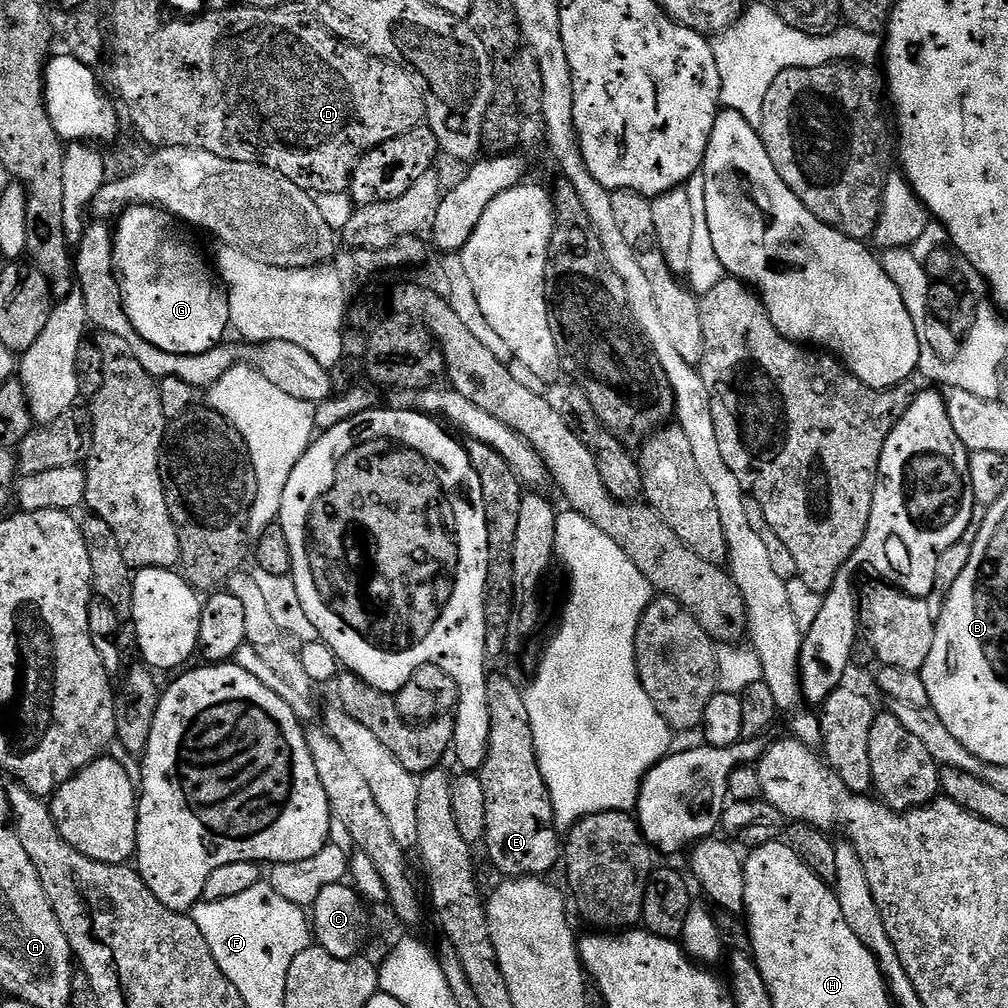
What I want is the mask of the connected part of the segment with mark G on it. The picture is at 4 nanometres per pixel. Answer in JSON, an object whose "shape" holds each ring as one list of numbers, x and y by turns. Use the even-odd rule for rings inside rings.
{"shape":[[135,204,125,209,114,224,112,257,116,263,116,278,120,282,124,312,134,330,138,330,140,337,158,350,179,356,193,356,210,351,227,337,224,335,230,332,228,298,210,264,208,269,203,254,190,241,180,240,177,244,172,244,172,232,168,229,168,222,169,214,158,207]]}

